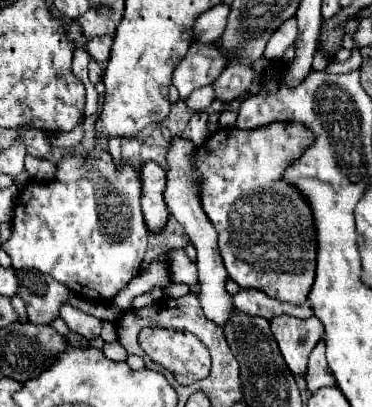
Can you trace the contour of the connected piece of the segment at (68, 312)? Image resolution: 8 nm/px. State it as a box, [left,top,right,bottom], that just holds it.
[60,304,100,338]

